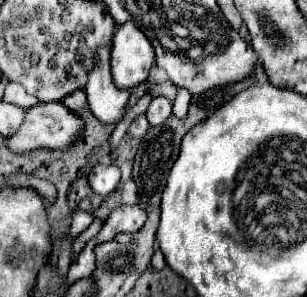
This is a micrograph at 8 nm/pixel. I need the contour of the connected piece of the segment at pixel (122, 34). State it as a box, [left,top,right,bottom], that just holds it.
[111,22,153,90]

